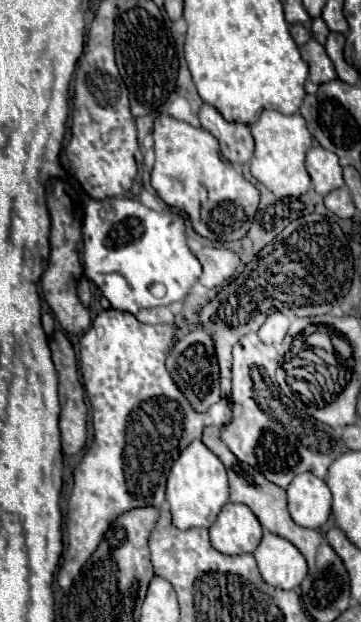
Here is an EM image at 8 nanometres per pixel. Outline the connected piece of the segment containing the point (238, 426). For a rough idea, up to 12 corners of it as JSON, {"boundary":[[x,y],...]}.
{"boundary":[[257,332],[233,346],[221,438],[287,488],[327,476],[343,442],[301,414]]}

